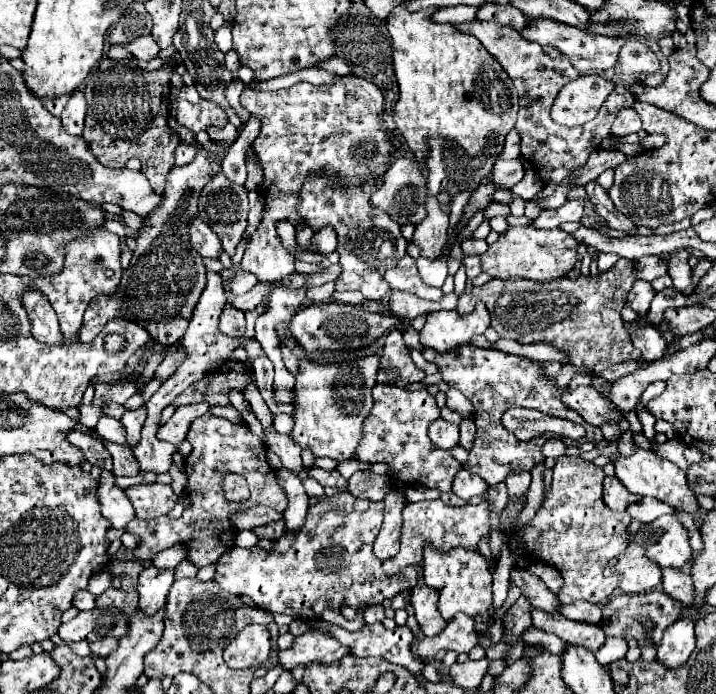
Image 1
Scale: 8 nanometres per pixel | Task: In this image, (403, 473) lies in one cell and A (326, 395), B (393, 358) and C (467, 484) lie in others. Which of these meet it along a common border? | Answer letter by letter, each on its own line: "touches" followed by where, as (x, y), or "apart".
A: touches (364, 420)
B: touches (391, 385)
C: touches (454, 478)

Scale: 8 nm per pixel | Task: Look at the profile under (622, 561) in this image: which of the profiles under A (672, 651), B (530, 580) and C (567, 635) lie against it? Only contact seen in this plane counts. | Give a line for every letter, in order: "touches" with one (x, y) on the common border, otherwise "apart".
A: apart
B: apart
C: apart

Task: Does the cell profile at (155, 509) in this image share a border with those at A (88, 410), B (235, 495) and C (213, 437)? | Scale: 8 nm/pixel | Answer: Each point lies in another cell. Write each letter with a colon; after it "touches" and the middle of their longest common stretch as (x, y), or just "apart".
A: apart
B: apart
C: touches (151, 519)

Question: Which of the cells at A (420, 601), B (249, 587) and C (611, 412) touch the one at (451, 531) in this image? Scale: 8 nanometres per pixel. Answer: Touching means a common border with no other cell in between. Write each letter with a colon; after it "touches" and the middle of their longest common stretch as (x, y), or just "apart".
A: apart
B: touches (387, 573)
C: apart

